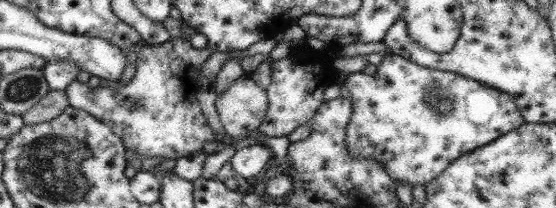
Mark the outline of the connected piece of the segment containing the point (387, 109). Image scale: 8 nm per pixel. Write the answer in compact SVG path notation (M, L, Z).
M391 53L382 57L373 75L349 73L341 84L349 92L352 105L345 134L348 152L353 157L374 159L382 163L387 175L395 183L403 180L412 186L425 185L460 155L491 143L524 122L509 94L447 71L420 67L417 63Z

